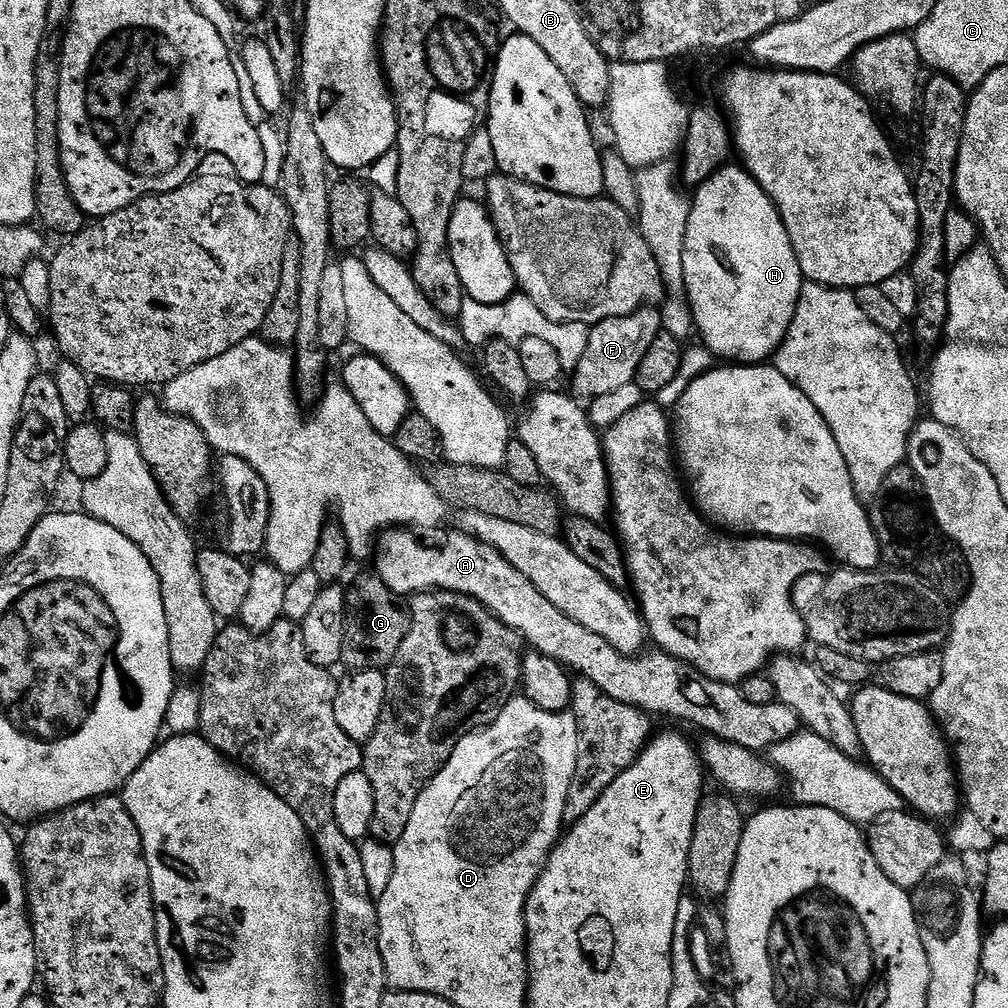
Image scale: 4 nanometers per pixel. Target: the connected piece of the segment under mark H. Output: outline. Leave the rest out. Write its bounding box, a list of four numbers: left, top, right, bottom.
[682,166,806,366]

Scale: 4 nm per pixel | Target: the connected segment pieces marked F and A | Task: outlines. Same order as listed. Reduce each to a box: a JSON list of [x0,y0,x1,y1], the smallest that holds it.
[[570,306,661,398],[375,526,801,754]]

